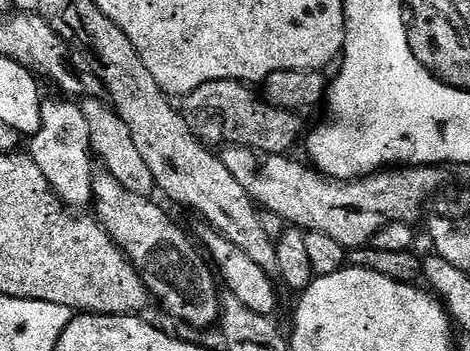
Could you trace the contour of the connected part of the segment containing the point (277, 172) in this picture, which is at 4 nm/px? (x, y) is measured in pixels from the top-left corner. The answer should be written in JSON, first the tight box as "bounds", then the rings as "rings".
{"bounds":[222,147,449,249],"rings":[[[225,147],[222,158],[226,169],[230,169],[238,185],[242,185],[242,189],[246,189],[246,193],[250,193],[252,200],[263,210],[278,213],[287,226],[298,227],[305,233],[326,233],[326,237],[338,241],[338,245],[345,249],[367,248],[376,234],[391,223],[419,224],[419,219],[421,218],[421,222],[425,218],[426,208],[433,196],[449,186],[448,175],[444,172],[447,170],[443,166],[385,169],[366,179],[337,181],[329,179],[315,169],[309,169],[307,166],[304,168],[298,160],[288,155],[267,155],[249,147]]]}

